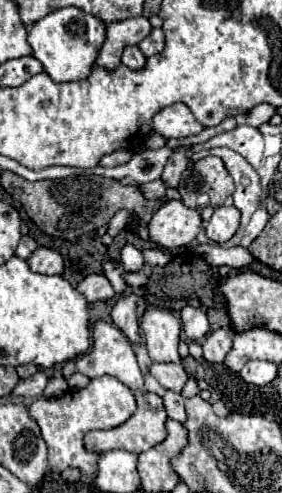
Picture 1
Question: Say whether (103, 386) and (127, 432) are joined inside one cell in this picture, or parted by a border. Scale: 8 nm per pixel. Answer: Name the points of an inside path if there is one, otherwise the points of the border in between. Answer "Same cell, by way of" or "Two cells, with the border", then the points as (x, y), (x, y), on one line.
Two cells, with the border (101, 454), (90, 451), (85, 446), (85, 436), (90, 431), (113, 429), (128, 421), (137, 409), (135, 392)

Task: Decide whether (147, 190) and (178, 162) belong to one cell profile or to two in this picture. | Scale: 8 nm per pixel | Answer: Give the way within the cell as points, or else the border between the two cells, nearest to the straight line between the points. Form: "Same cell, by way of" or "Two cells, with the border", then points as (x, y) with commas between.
Two cells, with the border (161, 178), (169, 186)

